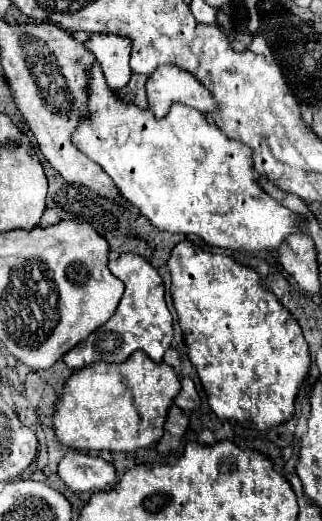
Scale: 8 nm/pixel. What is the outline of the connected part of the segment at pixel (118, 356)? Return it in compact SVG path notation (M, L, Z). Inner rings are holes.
M120 254L108 268L126 286L120 306L104 326L64 354L66 366L80 370L92 362L124 362L136 350L144 350L154 362L162 362L164 352L172 344L172 314L166 308L162 278L150 262L138 254Z

